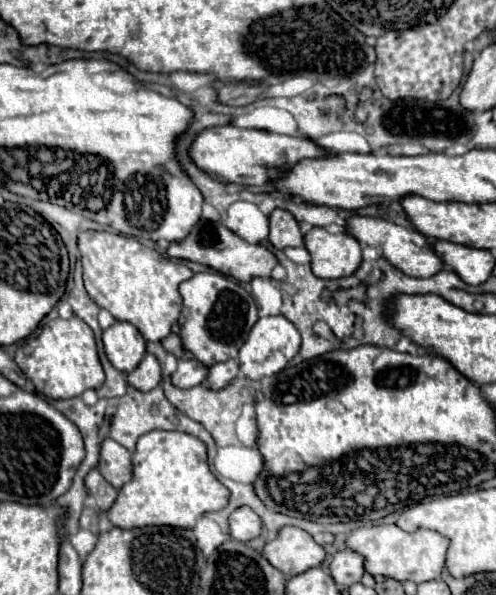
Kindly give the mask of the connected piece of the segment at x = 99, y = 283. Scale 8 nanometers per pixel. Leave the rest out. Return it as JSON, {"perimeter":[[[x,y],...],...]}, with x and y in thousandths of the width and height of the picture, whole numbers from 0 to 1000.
{"perimeter":[[[161,390],[157,417],[165,427],[169,481],[181,501],[234,538],[270,545],[298,575],[327,575],[367,521],[359,481],[383,471],[391,457],[375,444],[339,437],[278,403],[230,390]]]}

